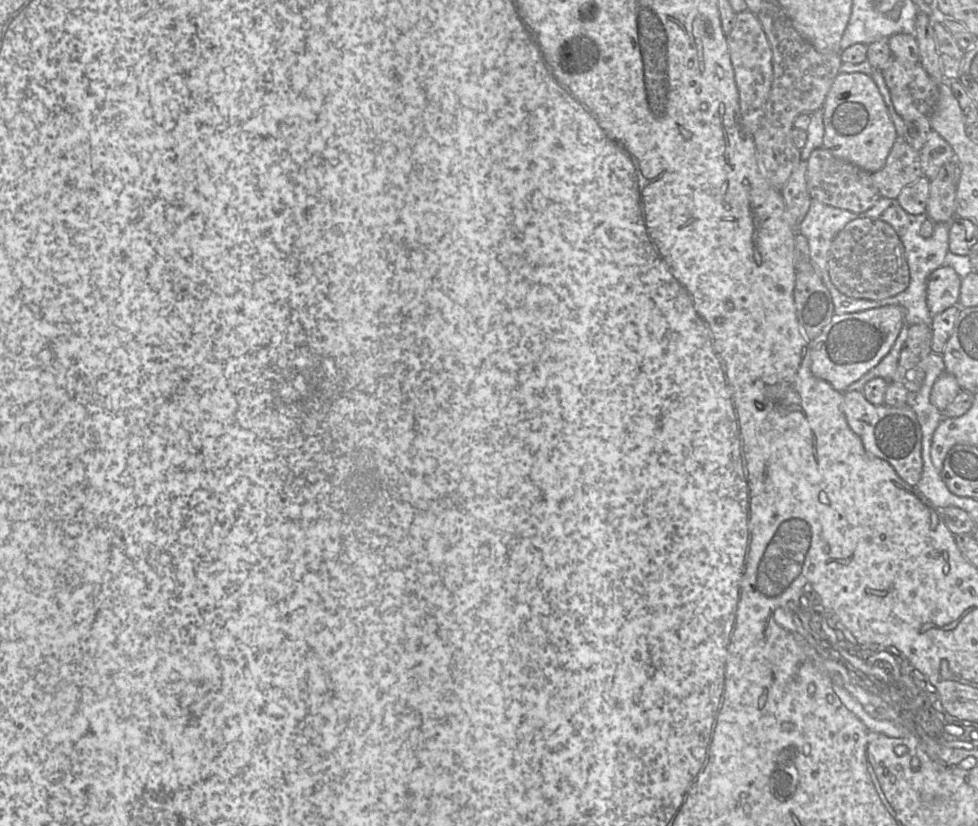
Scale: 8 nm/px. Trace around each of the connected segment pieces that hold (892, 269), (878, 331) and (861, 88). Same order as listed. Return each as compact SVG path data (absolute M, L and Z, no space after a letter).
M870 218L852 220L836 235L829 251L828 274L844 295L874 301L895 296L910 283L905 248L899 236L886 222Z
M897 305L872 308L854 313L835 313L820 335L810 341L811 372L817 378L828 382L835 390L844 392L850 384L859 380L889 353L902 327L905 325L904 316L905 309Z
M839 73L823 105L824 137L821 148L870 173L884 167L897 138L886 103L870 75Z

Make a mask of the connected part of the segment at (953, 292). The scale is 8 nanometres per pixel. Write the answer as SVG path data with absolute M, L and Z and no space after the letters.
M948 265L937 268L929 275L926 302L932 315L957 306L961 279L953 267Z

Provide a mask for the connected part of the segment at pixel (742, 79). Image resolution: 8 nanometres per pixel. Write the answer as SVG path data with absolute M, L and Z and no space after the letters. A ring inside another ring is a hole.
M749 10L737 13L735 25L726 38L738 89L741 126L751 137L760 126L772 86L772 50L761 22Z

